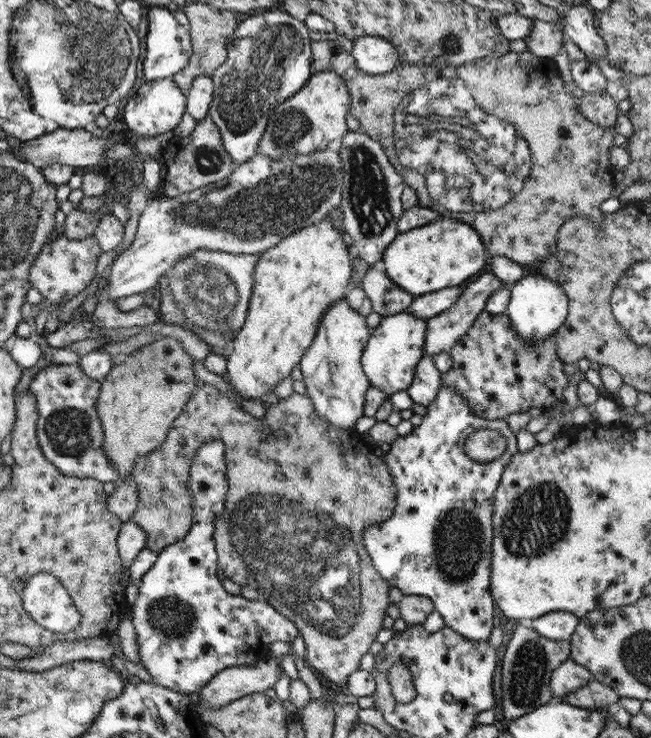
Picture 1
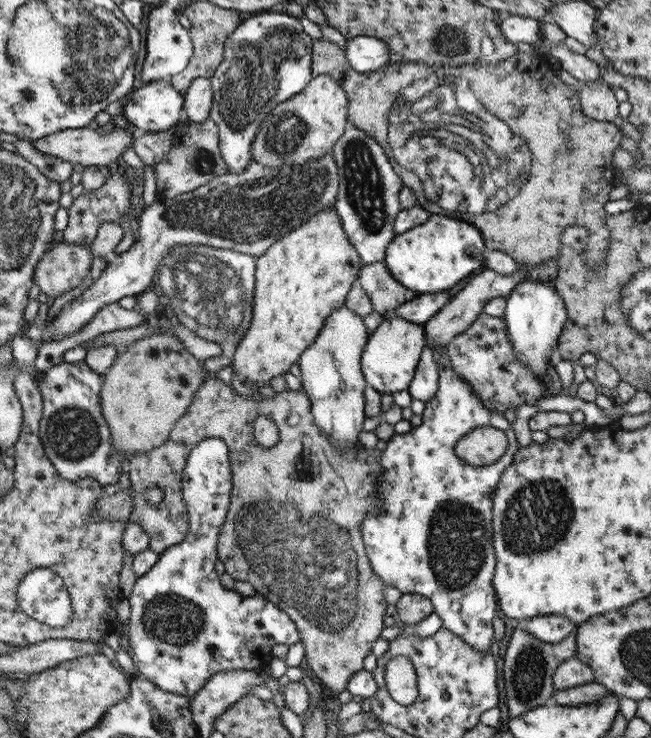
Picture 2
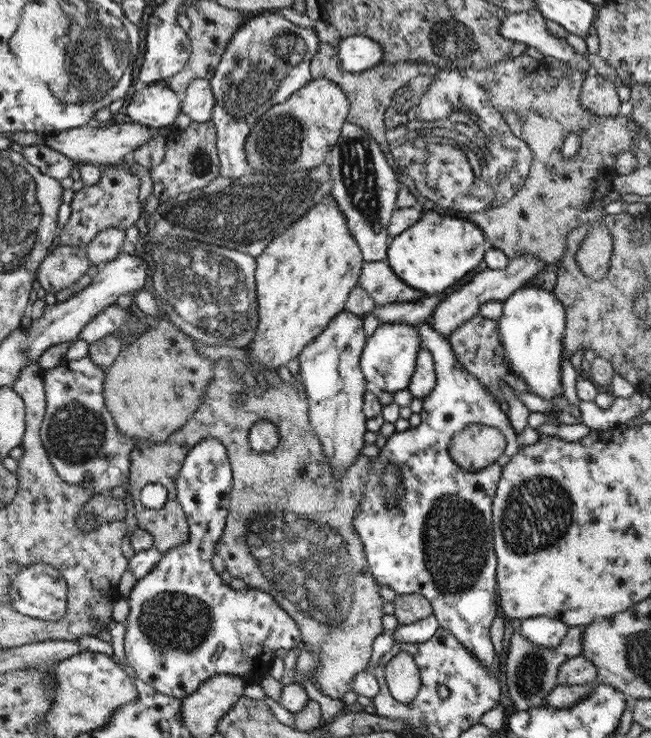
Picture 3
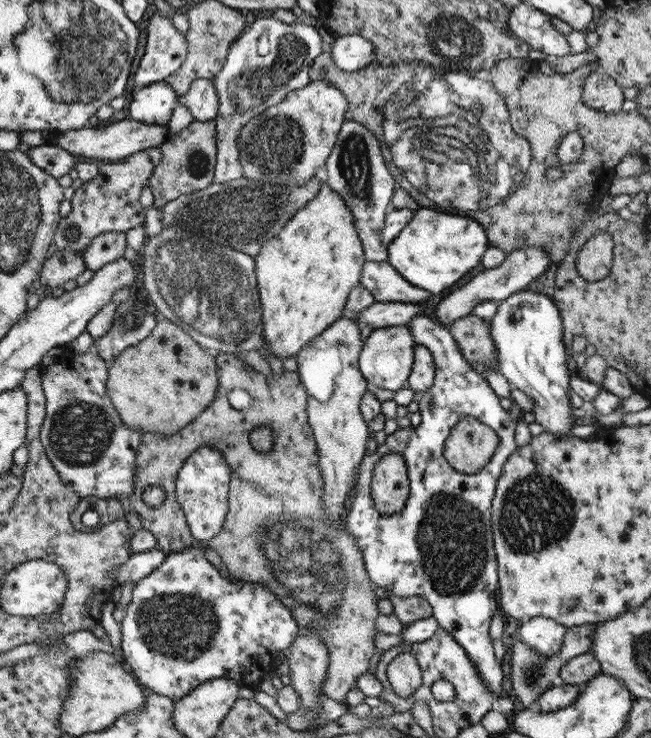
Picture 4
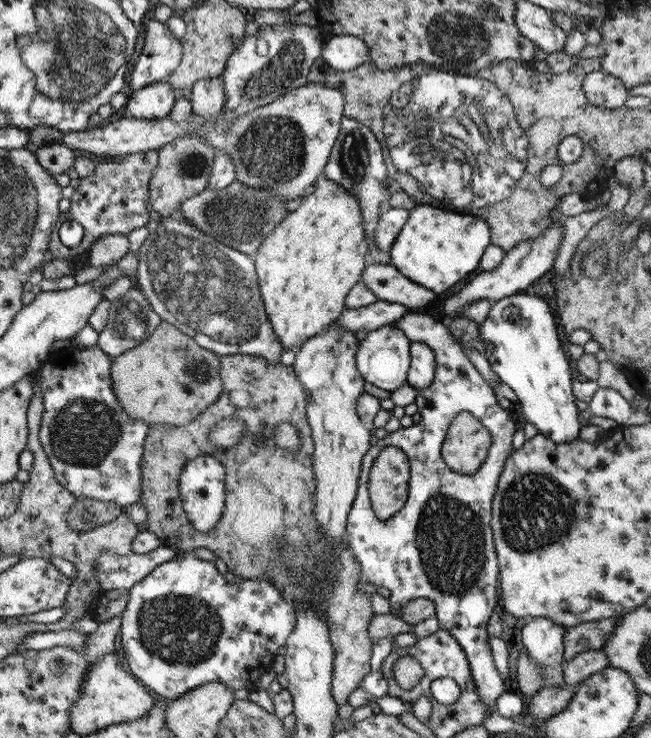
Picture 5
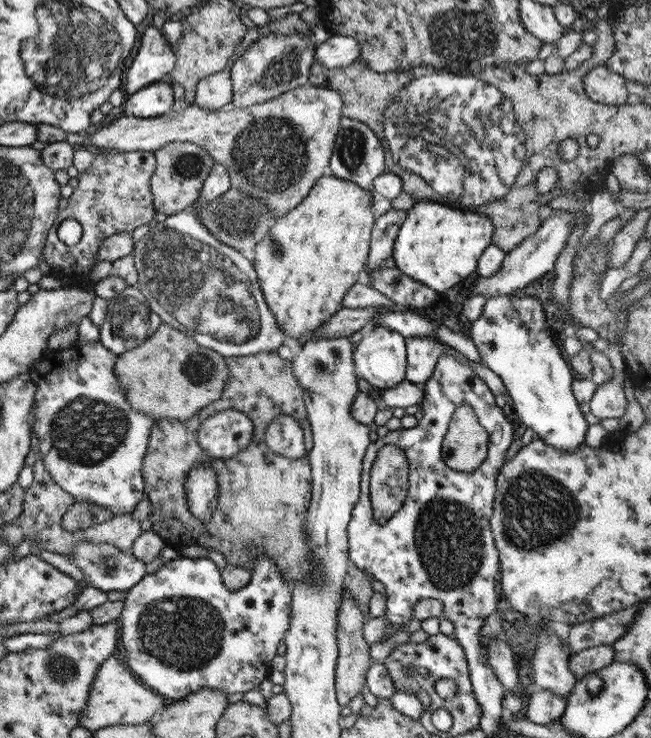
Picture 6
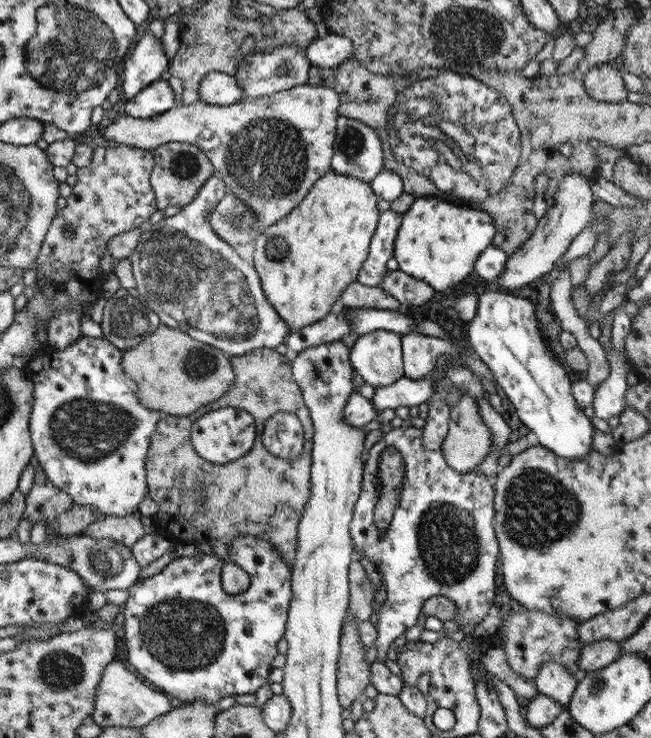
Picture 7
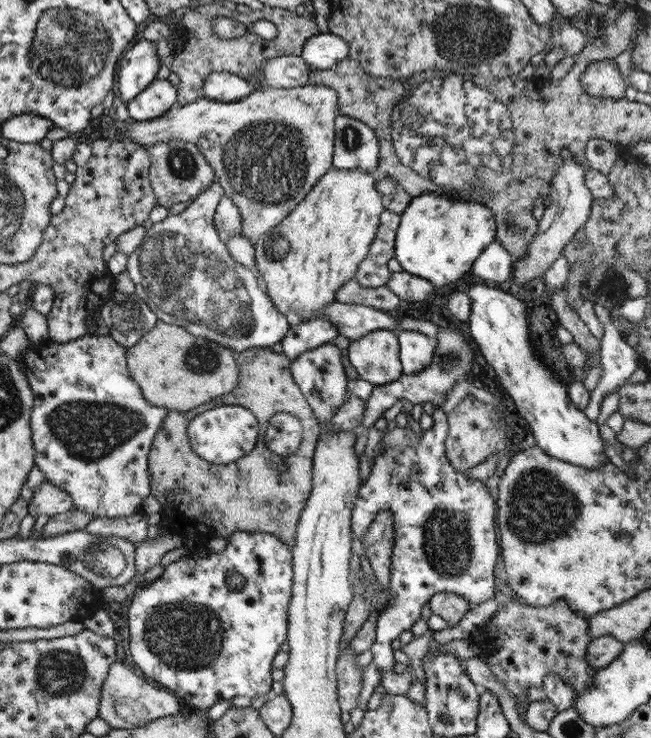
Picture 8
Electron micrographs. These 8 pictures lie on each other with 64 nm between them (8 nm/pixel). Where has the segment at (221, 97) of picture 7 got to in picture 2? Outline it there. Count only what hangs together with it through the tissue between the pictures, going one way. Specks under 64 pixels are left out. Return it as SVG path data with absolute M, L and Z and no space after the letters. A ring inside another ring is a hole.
M196 78L183 94L183 110L191 123L208 120L213 102L211 81L208 78Z

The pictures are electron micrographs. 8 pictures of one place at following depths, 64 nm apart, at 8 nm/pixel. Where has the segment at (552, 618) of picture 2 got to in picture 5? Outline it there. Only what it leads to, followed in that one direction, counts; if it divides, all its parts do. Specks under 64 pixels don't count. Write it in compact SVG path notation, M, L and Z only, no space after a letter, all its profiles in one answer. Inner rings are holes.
M538 617L522 628L522 645L543 670L546 686L567 686L563 671L564 627Z

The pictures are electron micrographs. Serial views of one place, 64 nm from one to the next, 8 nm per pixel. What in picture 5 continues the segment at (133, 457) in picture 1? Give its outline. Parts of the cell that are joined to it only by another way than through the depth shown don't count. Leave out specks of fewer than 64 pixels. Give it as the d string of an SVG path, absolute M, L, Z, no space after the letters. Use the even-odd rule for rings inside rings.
M161 321L154 332L138 346L114 358L112 385L118 401L131 418L143 420L149 426L161 428L164 432L171 428L186 426L207 406L214 404L223 389L220 358L216 352L202 348L191 336L180 332L172 323Z

